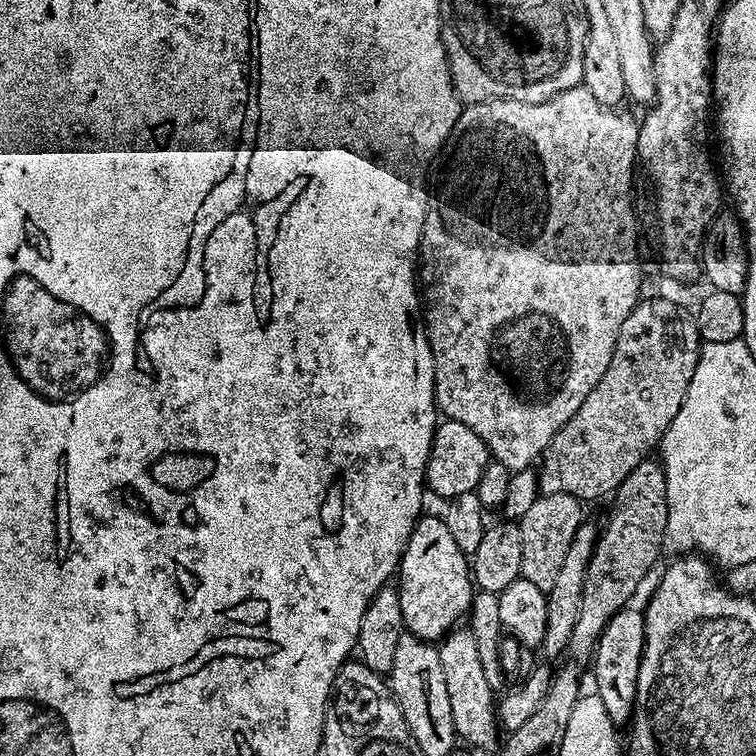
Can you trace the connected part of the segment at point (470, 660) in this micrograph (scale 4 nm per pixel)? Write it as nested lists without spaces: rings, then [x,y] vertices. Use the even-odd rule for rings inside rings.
[[[460,626],[448,633],[438,644],[442,674],[446,674],[446,694],[450,694],[450,714],[454,718],[457,737],[469,740],[480,748],[488,748],[496,740],[498,729],[498,700],[490,682],[486,682],[486,670],[482,670],[482,658],[478,658],[478,638],[471,627]]]

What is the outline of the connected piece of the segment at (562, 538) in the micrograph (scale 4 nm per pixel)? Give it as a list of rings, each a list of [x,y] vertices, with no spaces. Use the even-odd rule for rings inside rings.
[[[565,492],[542,494],[518,521],[522,534],[521,577],[538,586],[545,594],[552,589],[554,578],[558,578],[562,570],[562,558],[566,558],[566,550],[570,550],[570,542],[585,519],[584,508],[578,497]]]

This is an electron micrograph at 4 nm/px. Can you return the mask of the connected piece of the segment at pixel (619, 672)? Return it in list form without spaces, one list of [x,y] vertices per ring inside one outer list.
[[[635,604],[621,608],[608,620],[603,634],[597,640],[593,655],[592,675],[596,680],[596,692],[606,706],[613,725],[627,725],[636,707],[637,678],[640,674],[641,658],[644,651],[645,622],[643,609]]]

